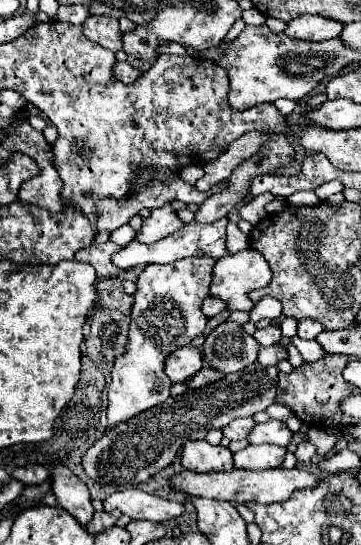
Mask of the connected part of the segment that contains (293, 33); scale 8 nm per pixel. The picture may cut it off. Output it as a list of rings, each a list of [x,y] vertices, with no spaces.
[[[298,16],[296,20],[292,20],[286,26],[286,34],[290,38],[298,38],[298,40],[314,40],[314,42],[322,42],[322,40],[330,40],[340,36],[342,32],[342,24],[322,18],[322,16]]]

